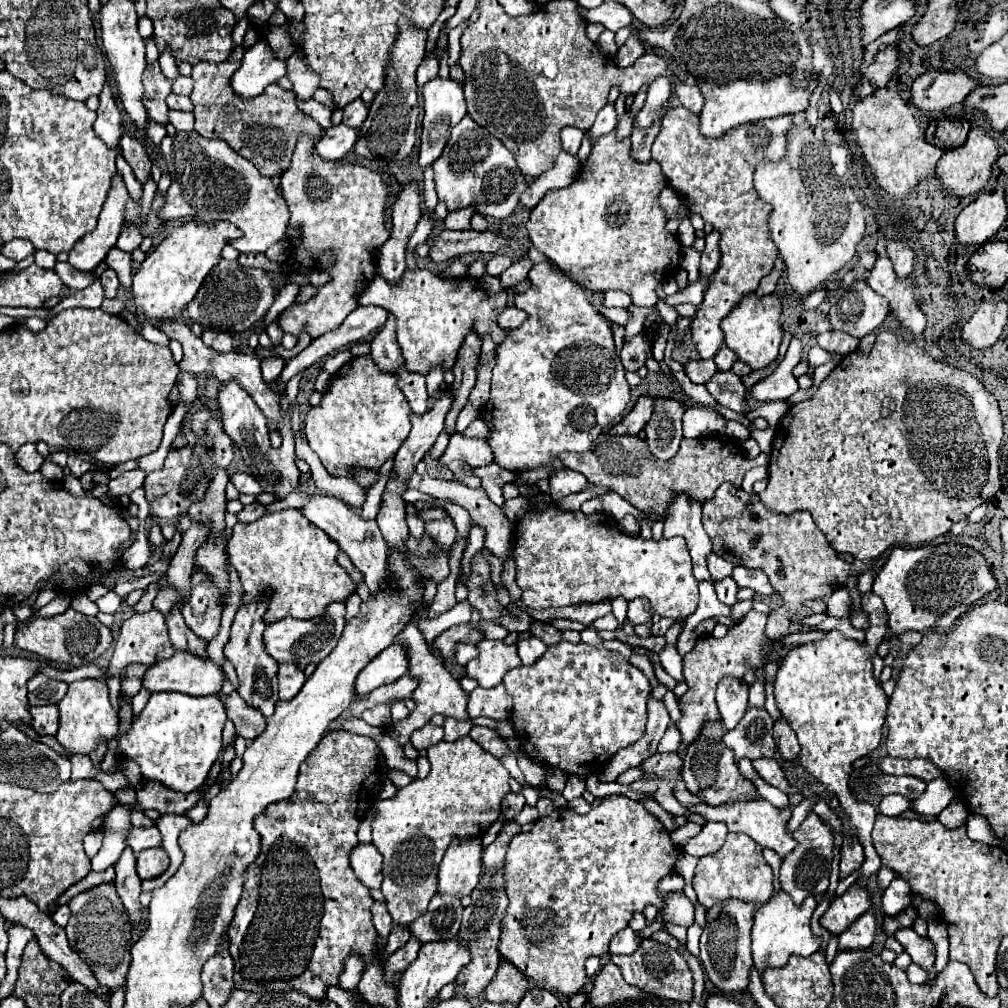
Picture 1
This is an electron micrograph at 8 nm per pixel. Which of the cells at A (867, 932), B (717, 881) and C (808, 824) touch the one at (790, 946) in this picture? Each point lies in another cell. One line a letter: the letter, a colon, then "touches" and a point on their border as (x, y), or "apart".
A: apart
B: touches (767, 901)
C: touches (792, 900)

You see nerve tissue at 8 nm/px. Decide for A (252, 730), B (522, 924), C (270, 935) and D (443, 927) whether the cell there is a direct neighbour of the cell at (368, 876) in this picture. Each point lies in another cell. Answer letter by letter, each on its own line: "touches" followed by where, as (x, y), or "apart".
A: apart
B: apart
C: touches (354, 872)
D: apart

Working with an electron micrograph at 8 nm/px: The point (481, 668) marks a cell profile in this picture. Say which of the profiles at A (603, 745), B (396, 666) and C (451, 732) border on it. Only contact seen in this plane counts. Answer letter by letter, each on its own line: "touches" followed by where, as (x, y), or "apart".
A: touches (508, 671)
B: apart
C: apart

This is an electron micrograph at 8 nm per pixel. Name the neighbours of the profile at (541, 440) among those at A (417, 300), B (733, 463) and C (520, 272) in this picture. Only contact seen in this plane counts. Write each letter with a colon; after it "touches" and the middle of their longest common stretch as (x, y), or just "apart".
A: touches (504, 338)
B: touches (579, 452)
C: touches (529, 271)

